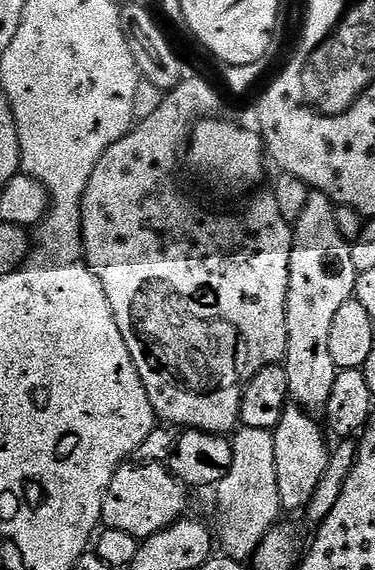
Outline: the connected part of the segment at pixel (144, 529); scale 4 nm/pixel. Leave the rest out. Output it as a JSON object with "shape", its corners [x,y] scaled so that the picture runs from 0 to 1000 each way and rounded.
{"shape":[[[333,811],[312,825],[275,882],[272,918],[301,930],[333,930],[376,951],[440,930],[491,904],[504,858],[432,812]]]}

